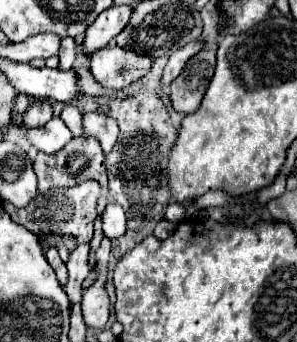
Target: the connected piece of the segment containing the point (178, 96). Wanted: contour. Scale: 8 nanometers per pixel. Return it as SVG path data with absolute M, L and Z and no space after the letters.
M204 49L186 63L182 73L170 83L170 99L176 111L192 113L200 107L200 101L214 75L214 67L216 67L214 49Z

